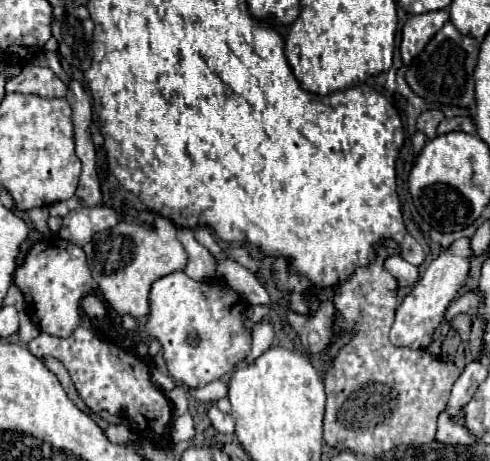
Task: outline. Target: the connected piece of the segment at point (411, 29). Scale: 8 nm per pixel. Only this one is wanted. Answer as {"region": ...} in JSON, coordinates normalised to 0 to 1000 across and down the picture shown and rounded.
{"region":[[[878,24],[861,33],[841,33],[820,63],[820,93],[816,93],[818,128],[829,141],[841,137],[849,119],[857,119],[869,93],[902,63],[914,46],[914,24]]]}

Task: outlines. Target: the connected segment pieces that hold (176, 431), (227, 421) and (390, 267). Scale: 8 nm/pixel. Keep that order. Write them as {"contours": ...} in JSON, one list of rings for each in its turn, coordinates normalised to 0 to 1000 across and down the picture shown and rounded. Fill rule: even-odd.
{"contours":[[[[376,896],[376,900],[367,900],[363,909],[351,913],[351,922],[347,922],[347,948],[355,952],[355,961],[380,957],[380,952],[396,948],[396,913],[392,913],[388,896]]],[[[433,879],[424,887],[424,905],[429,905],[429,918],[433,926],[445,935],[445,939],[461,939],[461,944],[473,944],[478,939],[478,909],[461,896],[453,896],[441,879]]],[[[800,553],[784,566],[784,584],[812,610],[812,623],[845,618],[853,605],[853,579],[824,566],[816,553]]]]}

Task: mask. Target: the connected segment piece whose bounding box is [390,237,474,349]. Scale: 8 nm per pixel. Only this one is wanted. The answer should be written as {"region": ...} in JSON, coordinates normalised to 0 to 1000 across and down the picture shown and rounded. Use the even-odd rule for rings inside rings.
{"region":[[[955,514],[931,518],[914,540],[906,540],[857,597],[853,614],[841,623],[837,640],[820,653],[820,662],[808,670],[808,692],[796,714],[796,740],[808,753],[833,753],[833,757],[865,757],[878,740],[886,718],[898,709],[906,692],[910,666],[931,649],[939,627],[947,623],[959,588],[959,562],[967,544]]]}

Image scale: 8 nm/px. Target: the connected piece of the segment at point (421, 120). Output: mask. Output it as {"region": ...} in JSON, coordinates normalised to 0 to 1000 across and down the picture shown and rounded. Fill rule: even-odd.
{"region":[[[894,236],[865,241],[865,245],[853,254],[853,262],[849,262],[849,280],[865,284],[869,297],[882,302],[882,297],[890,297],[890,275],[894,275],[894,267],[898,267],[902,258],[906,258],[906,245],[894,241]]]}

